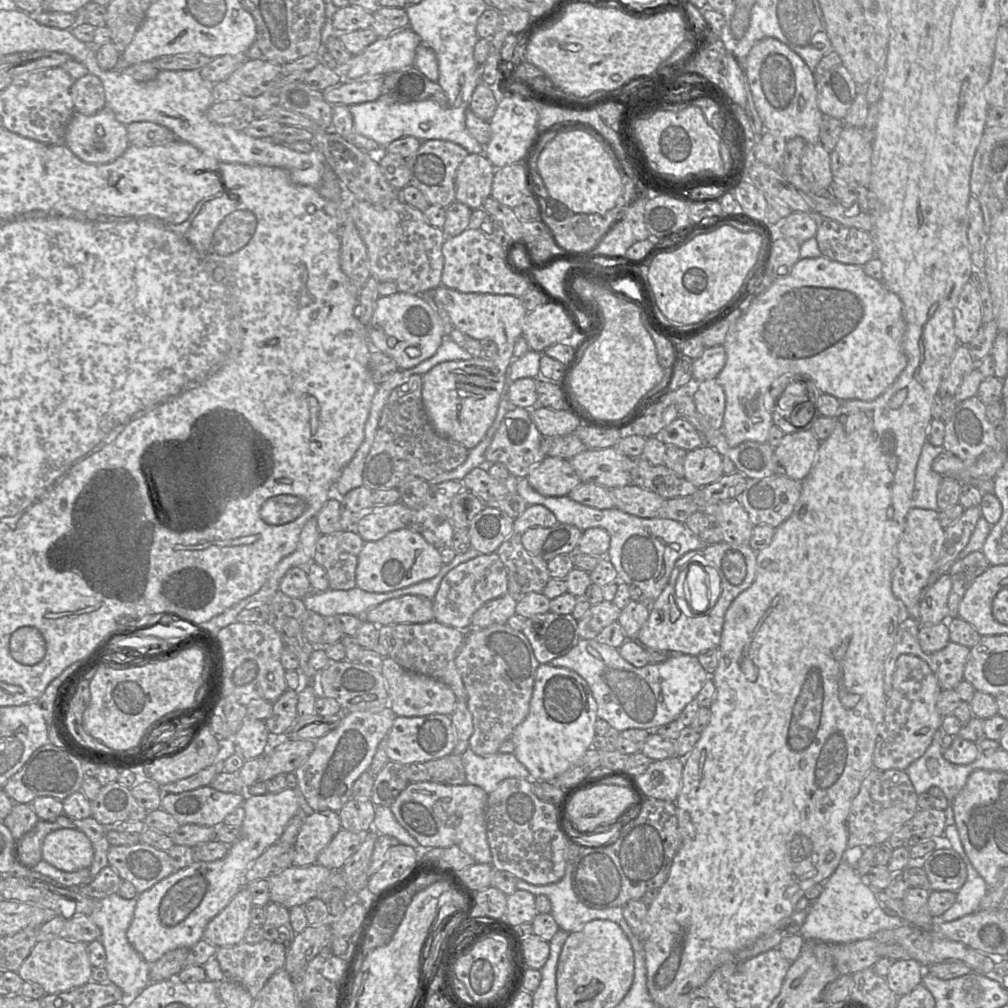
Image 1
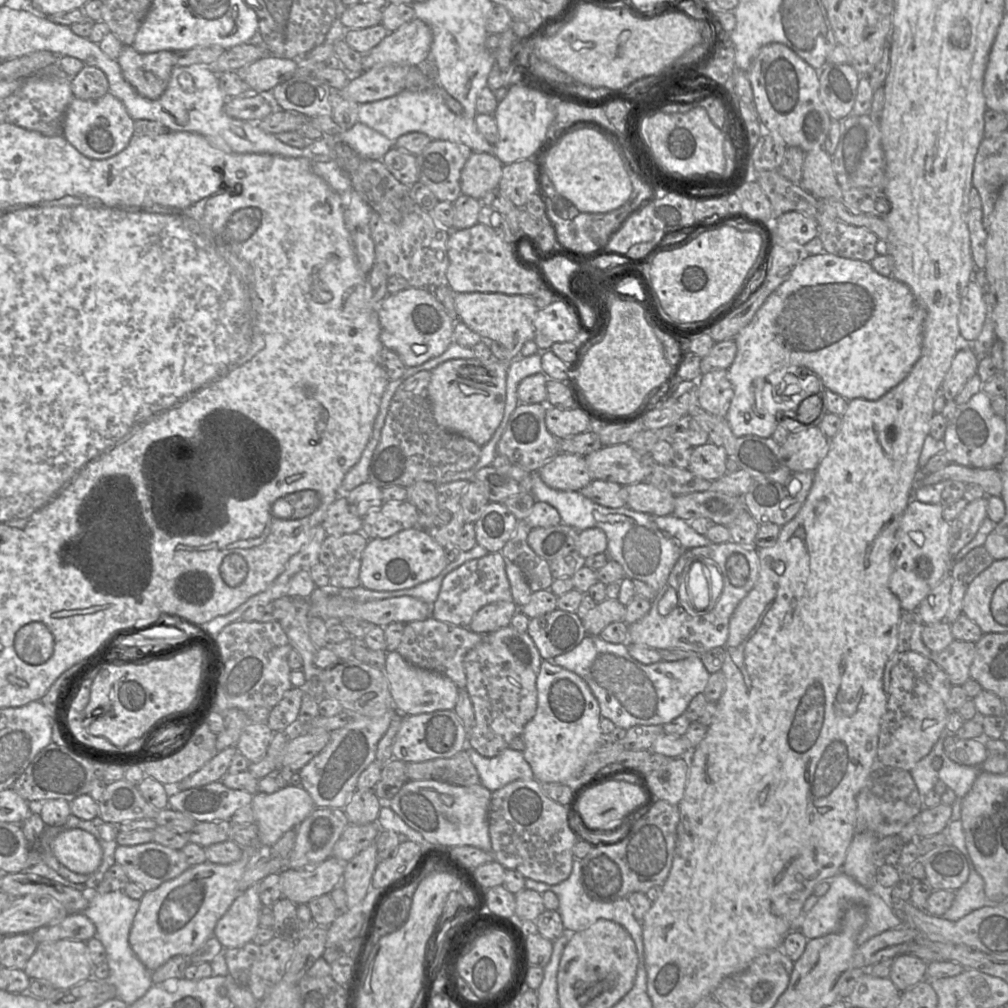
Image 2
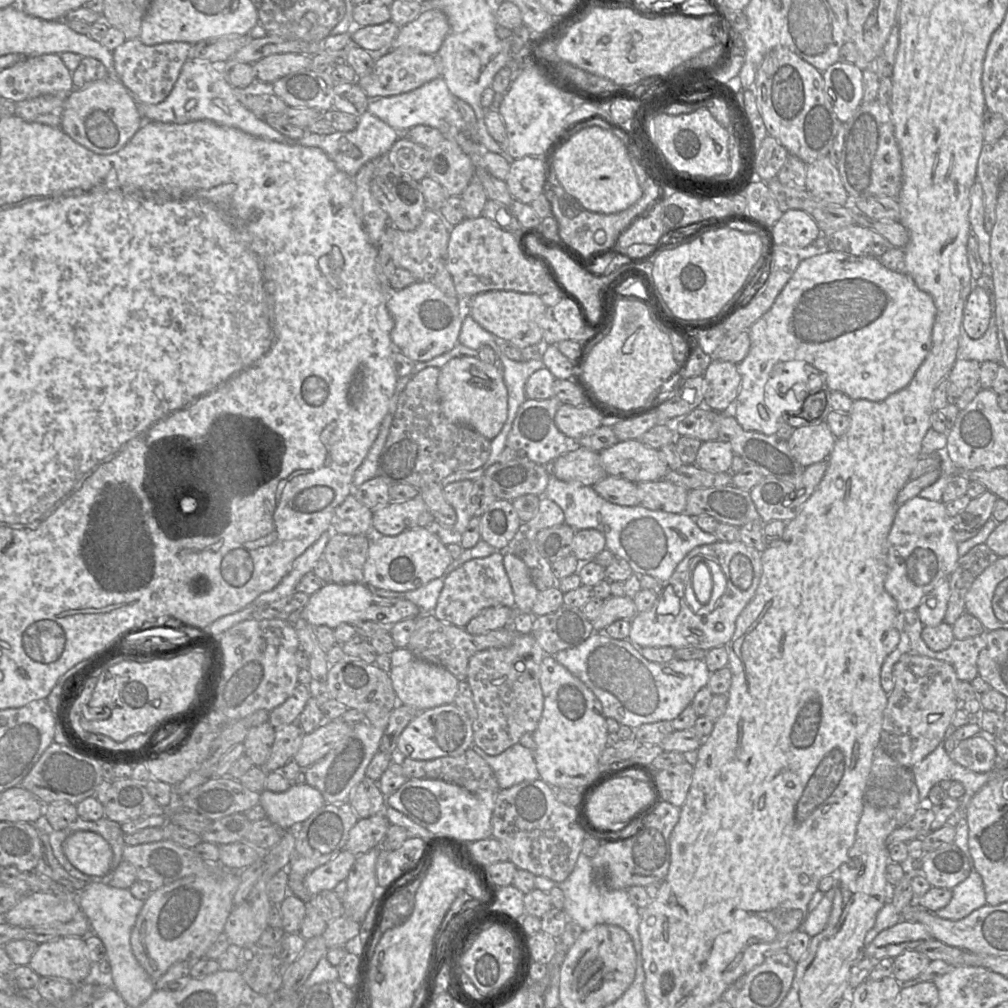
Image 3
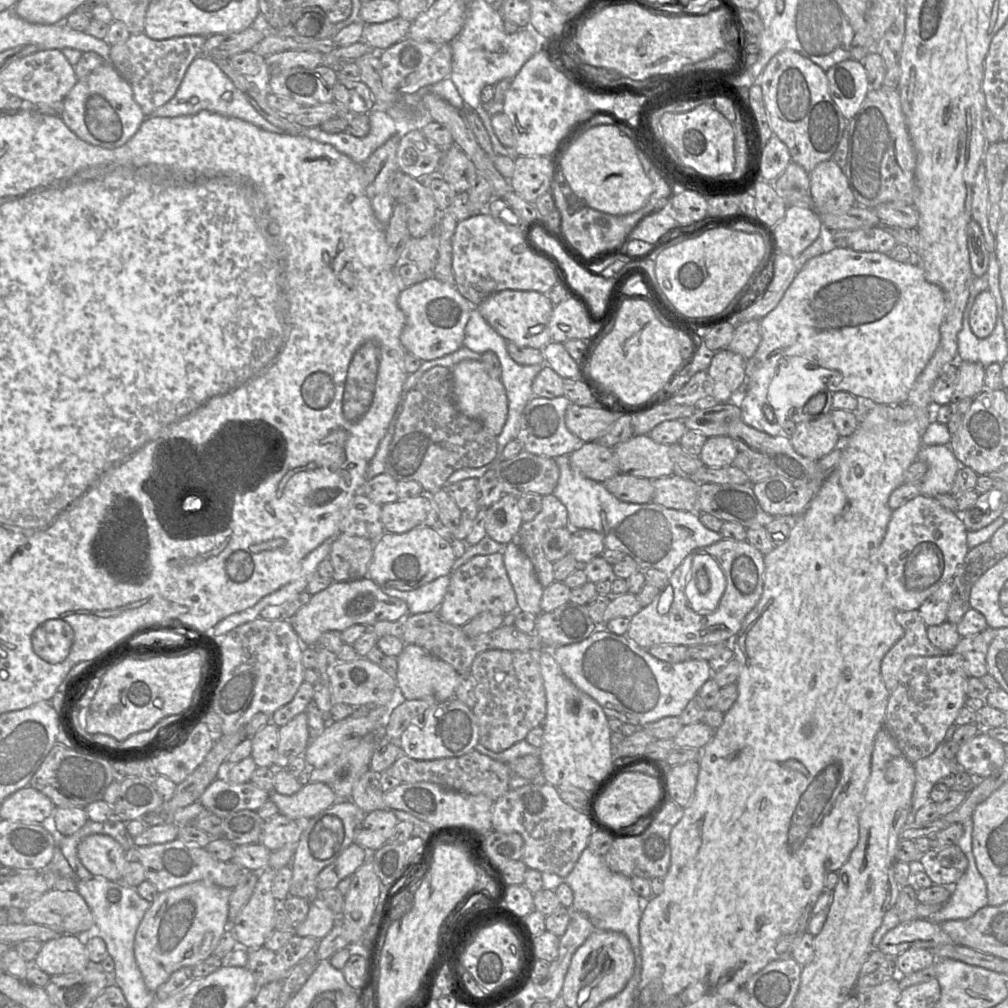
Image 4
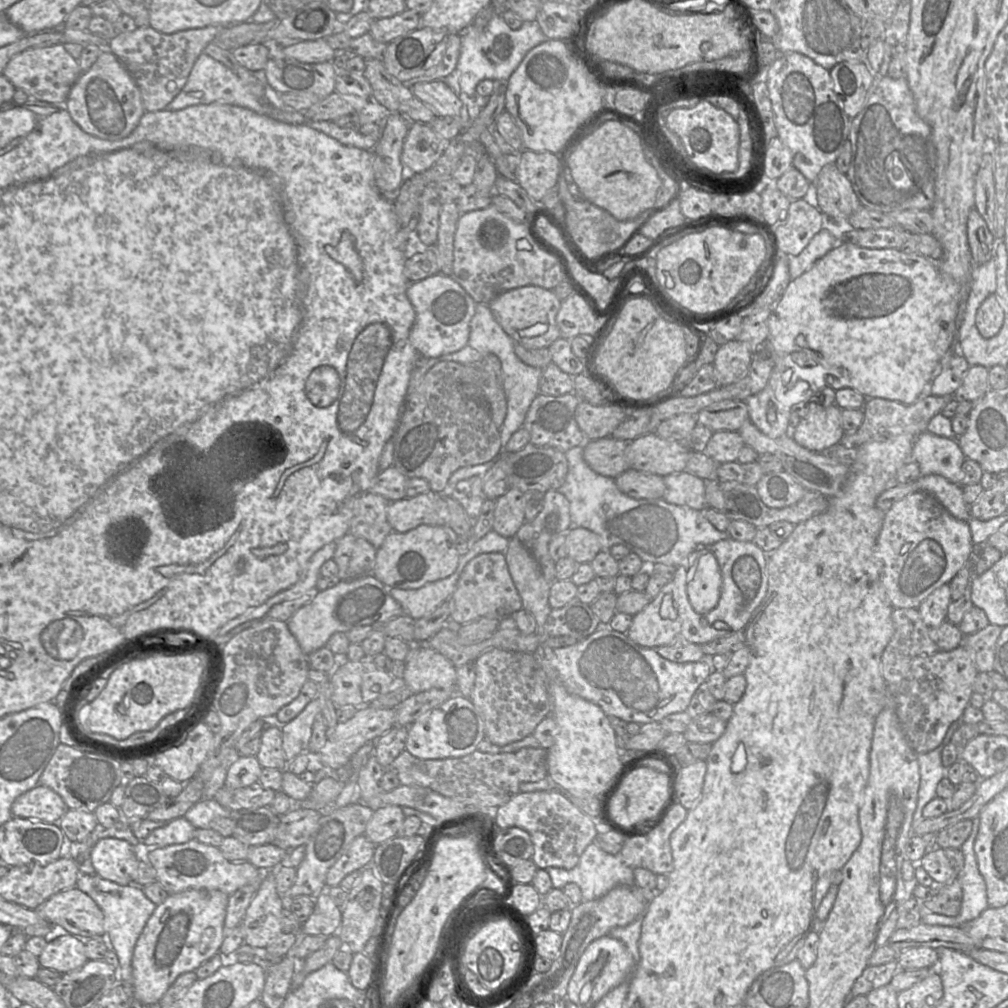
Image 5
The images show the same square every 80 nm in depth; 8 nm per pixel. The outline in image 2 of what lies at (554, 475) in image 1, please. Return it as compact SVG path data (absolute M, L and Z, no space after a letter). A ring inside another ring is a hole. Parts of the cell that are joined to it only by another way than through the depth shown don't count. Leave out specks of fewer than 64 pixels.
M558 453L537 474L547 486L561 491L580 491L593 480L585 456L571 453Z

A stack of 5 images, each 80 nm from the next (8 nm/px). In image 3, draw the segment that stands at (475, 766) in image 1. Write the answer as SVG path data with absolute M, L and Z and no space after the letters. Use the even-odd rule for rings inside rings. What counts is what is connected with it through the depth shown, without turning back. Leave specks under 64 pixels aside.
M519 743L496 756L488 755L475 744L471 748L492 768L500 790L540 779L533 751Z

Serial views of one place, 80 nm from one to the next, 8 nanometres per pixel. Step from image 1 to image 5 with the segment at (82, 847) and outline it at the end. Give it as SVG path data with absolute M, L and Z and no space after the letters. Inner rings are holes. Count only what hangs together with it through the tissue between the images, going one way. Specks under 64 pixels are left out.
M100 839L92 848L90 859L98 876L120 885L134 885L139 859L127 841Z

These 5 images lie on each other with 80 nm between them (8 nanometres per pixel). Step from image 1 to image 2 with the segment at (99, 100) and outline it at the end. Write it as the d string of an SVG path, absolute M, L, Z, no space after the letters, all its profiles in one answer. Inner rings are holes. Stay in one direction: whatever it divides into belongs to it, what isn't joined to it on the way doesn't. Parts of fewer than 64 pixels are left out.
M84 65L80 72L71 79L71 88L75 98L95 100L108 93L109 84L101 69Z

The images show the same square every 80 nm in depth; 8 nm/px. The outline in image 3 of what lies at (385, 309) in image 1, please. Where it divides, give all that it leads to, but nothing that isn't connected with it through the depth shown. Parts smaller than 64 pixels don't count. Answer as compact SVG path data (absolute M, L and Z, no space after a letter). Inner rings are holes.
M431 280L416 281L398 291L390 291L387 309L394 321L391 341L394 349L401 351L414 362L426 362L440 356L458 344L465 313L464 302L458 297L448 297Z

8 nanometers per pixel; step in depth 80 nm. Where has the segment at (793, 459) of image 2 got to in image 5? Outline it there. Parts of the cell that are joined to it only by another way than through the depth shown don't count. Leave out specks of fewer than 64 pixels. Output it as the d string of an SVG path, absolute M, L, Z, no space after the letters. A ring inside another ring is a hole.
M835 403L801 418L793 439L811 451L828 452L839 444L844 435L842 409Z

